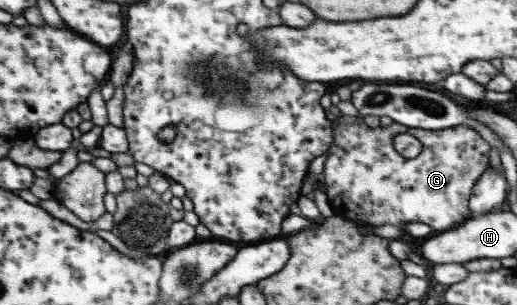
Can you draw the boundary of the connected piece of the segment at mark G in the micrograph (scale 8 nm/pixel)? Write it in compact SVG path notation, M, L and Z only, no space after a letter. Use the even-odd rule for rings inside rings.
M336 116L330 121L332 143L325 151L324 193L334 216L342 216L348 221L362 221L362 225L396 225L418 221L438 233L456 228L464 220L472 217L467 201L474 183L488 169L488 150L491 147L475 129L470 126L454 126L441 130L423 130L391 123L390 126L369 128L360 117ZM398 133L409 133L420 141L422 148L418 156L407 159L392 148L392 138Z

